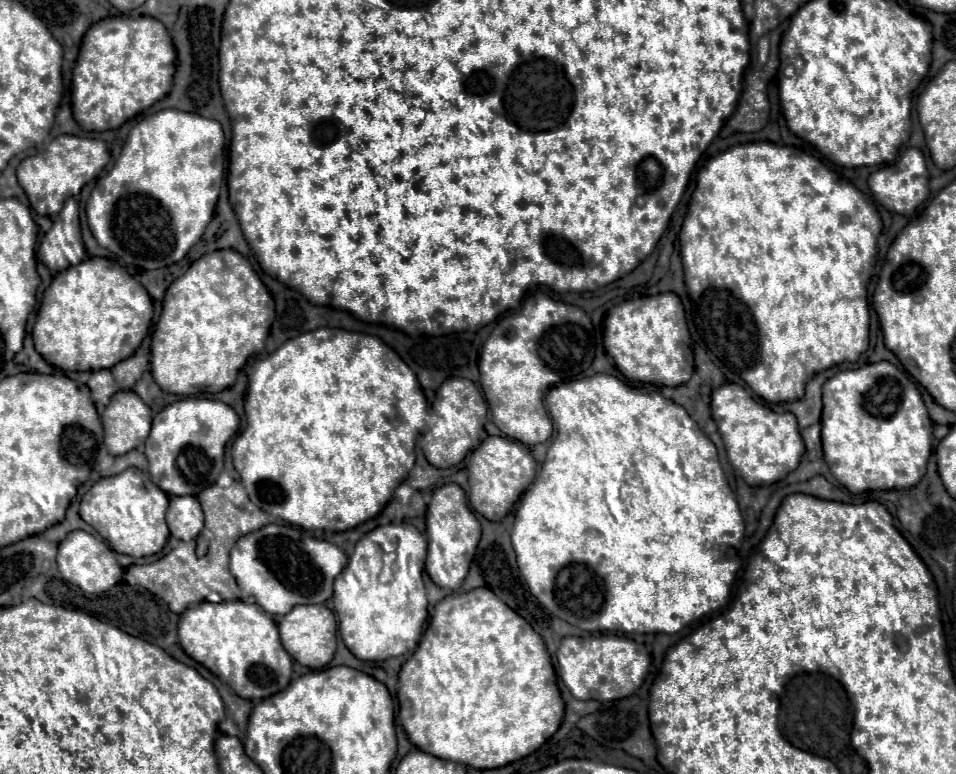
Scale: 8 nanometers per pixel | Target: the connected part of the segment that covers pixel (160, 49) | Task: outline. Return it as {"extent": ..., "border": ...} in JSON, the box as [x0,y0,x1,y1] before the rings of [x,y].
{"extent":[72,16,178,130],"border":[[[112,16],[90,26],[72,72],[72,112],[84,130],[116,130],[164,98],[178,68],[178,56],[164,24],[150,16]]]}

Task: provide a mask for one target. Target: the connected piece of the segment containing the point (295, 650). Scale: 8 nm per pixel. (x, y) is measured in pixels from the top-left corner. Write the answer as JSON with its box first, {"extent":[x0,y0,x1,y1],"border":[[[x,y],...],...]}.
{"extent":[278,604,336,670],"border":[[[310,604],[310,606],[296,606],[292,612],[284,614],[278,622],[280,640],[284,650],[300,664],[320,670],[330,664],[336,652],[336,616],[324,604]]]}

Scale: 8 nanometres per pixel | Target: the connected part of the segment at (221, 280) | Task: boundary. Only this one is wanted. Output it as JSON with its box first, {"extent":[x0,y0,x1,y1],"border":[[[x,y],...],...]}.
{"extent":[152,250,274,396],"border":[[[216,250],[192,262],[188,272],[174,280],[166,290],[162,316],[152,334],[152,376],[164,392],[194,396],[200,392],[216,394],[236,382],[240,368],[252,354],[264,350],[274,320],[274,300],[250,262],[236,250]]]}

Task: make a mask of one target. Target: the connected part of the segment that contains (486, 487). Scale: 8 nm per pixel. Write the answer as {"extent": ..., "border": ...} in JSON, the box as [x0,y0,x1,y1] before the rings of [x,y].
{"extent":[468,436,536,520],"border":[[[488,436],[468,460],[468,482],[470,482],[470,504],[488,520],[502,520],[516,500],[524,494],[536,476],[536,462],[530,450],[521,442],[502,436]]]}

